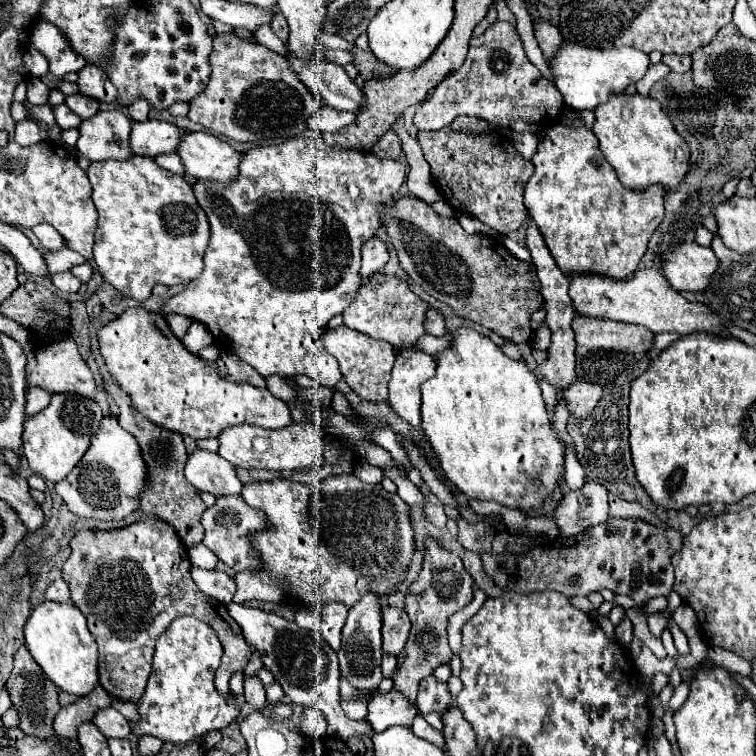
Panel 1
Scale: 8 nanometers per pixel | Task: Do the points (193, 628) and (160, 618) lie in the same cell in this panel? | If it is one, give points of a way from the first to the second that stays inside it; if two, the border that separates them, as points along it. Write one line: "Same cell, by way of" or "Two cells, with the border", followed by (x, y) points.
Two cells, with the border (151, 673), (157, 639), (177, 617), (193, 616), (211, 626), (221, 642), (223, 652), (214, 679)

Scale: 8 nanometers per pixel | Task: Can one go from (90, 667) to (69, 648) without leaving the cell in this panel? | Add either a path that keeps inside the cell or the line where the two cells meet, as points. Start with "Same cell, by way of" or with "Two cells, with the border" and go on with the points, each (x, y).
Same cell, by way of (75, 659)

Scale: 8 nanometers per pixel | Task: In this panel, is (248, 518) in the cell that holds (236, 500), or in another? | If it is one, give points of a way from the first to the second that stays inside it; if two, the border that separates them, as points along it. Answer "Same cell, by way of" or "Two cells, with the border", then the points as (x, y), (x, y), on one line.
Same cell, by way of (242, 509)

